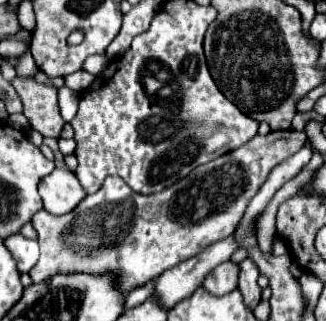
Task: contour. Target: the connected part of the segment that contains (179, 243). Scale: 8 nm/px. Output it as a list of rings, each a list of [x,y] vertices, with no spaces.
[[[273,131],[269,135],[255,135],[249,143],[243,147],[225,153],[205,165],[199,165],[195,171],[191,171],[185,179],[177,181],[171,189],[155,193],[155,195],[139,195],[129,189],[129,185],[121,177],[107,177],[103,187],[87,195],[71,213],[55,217],[47,211],[39,211],[33,215],[31,225],[37,231],[37,243],[41,247],[41,255],[37,265],[29,271],[33,283],[41,283],[57,273],[107,273],[113,271],[119,277],[119,289],[123,293],[145,285],[147,281],[157,279],[163,271],[171,269],[173,265],[201,253],[209,243],[221,241],[229,237],[237,223],[241,221],[249,201],[259,191],[263,181],[267,179],[269,171],[281,163],[283,159],[297,153],[307,141],[305,131]]]

